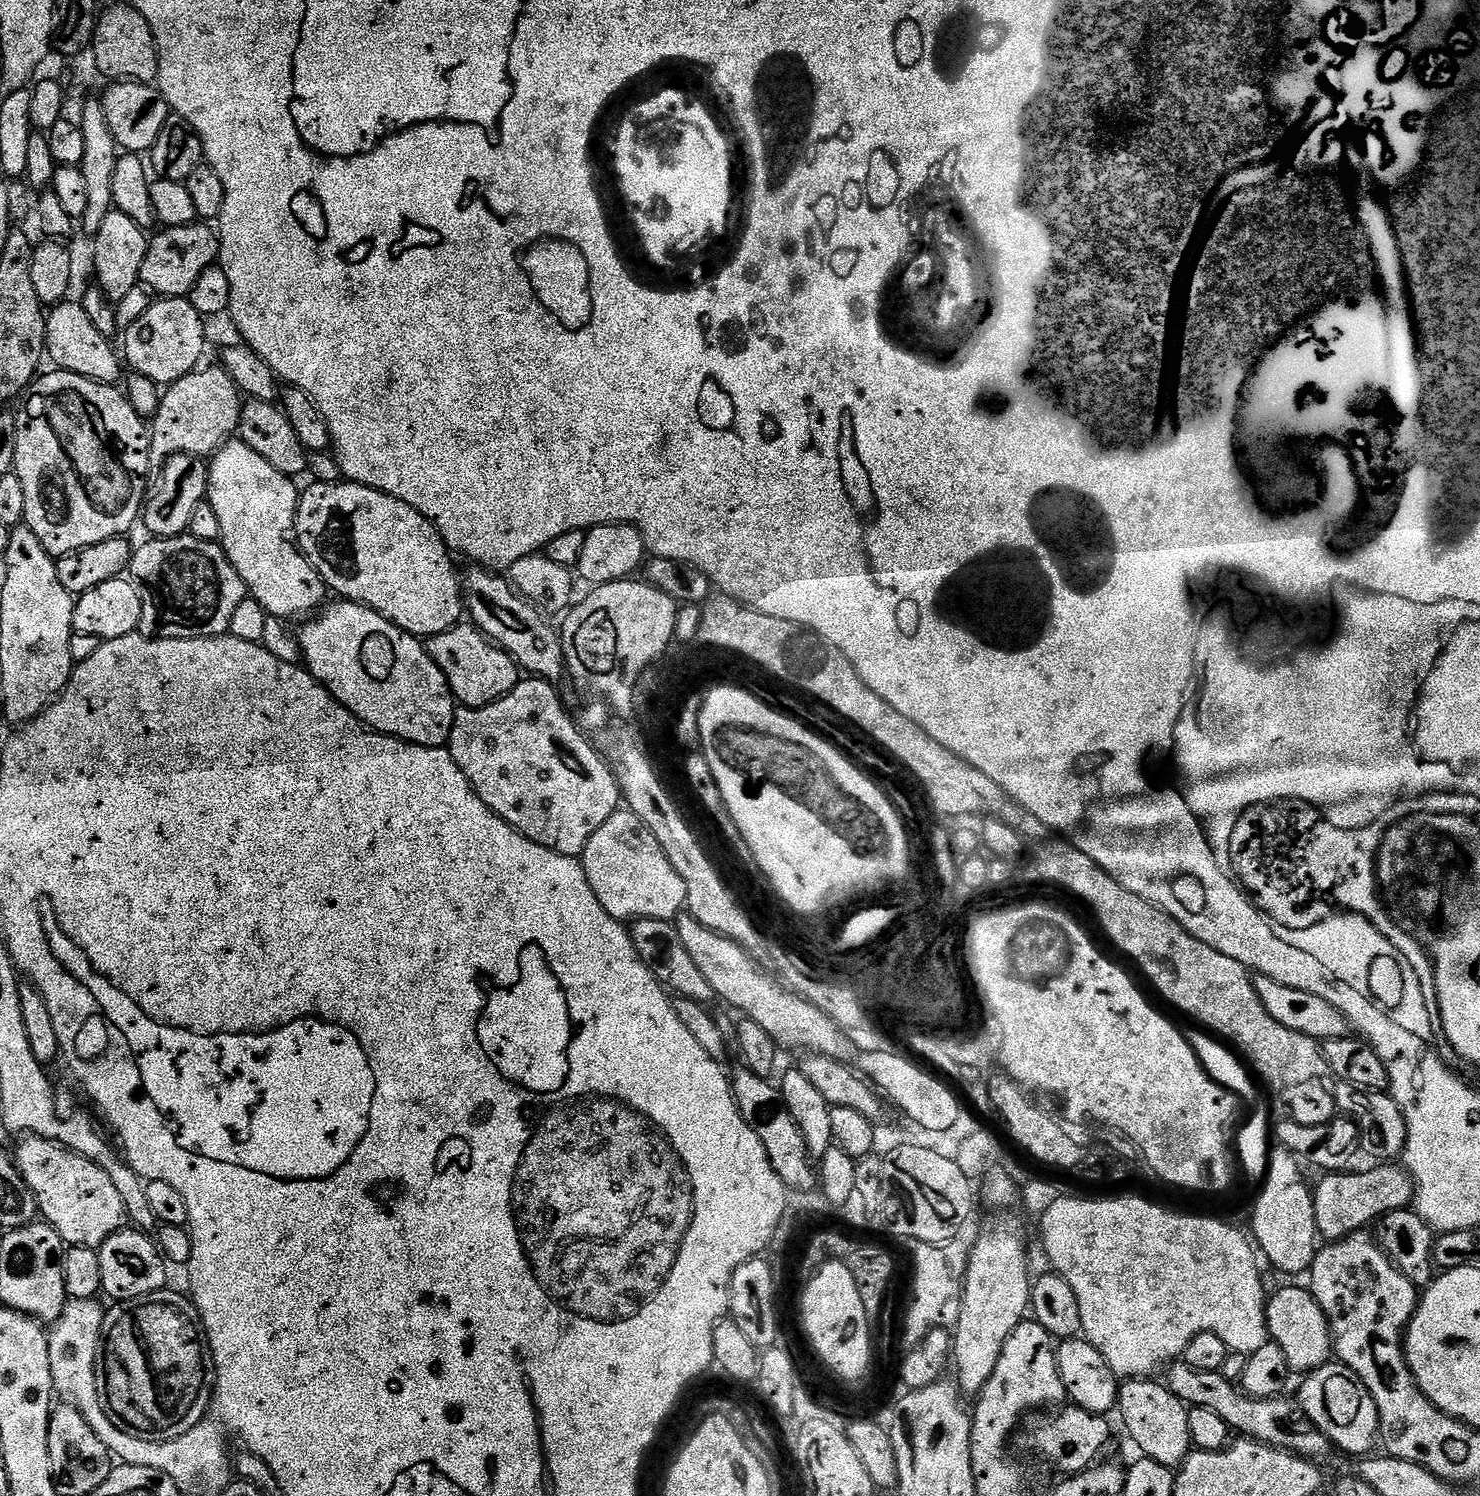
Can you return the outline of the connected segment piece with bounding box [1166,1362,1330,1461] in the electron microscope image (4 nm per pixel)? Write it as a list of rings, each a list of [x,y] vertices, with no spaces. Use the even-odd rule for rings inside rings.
[[[1176,1362],[1167,1369],[1166,1383],[1169,1390],[1186,1405],[1202,1410],[1214,1410],[1222,1422],[1226,1422],[1233,1433],[1244,1438],[1258,1440],[1262,1444],[1270,1444],[1273,1448],[1284,1448],[1287,1452],[1295,1452],[1298,1456],[1306,1456],[1310,1460],[1319,1461],[1330,1451],[1327,1438],[1306,1418],[1295,1403],[1288,1398],[1254,1398],[1244,1393],[1244,1389],[1232,1384],[1224,1377],[1223,1371],[1194,1370],[1194,1366]]]

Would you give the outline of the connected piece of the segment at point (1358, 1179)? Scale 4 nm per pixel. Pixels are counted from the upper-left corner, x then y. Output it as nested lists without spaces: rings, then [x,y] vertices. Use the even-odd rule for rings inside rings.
[[[1372,1167],[1376,1168],[1370,1169],[1369,1172],[1345,1170],[1321,1175],[1320,1185],[1315,1185],[1312,1201],[1314,1202],[1316,1230],[1325,1241],[1341,1240],[1350,1234],[1367,1229],[1372,1226],[1368,1224],[1374,1223],[1375,1225],[1389,1212],[1408,1208],[1413,1203],[1416,1185],[1413,1184],[1411,1176],[1403,1167]]]

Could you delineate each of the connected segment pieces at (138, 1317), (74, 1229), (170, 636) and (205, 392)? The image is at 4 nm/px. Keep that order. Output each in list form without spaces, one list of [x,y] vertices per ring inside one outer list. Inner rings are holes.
[[[165,1290],[151,1292],[142,1298],[121,1300],[113,1303],[104,1313],[102,1334],[100,1335],[100,1350],[96,1358],[96,1385],[98,1398],[102,1398],[102,1410],[106,1410],[106,1418],[118,1426],[118,1430],[126,1430],[126,1434],[134,1434],[134,1438],[143,1440],[173,1440],[186,1434],[191,1428],[196,1428],[208,1414],[214,1395],[216,1373],[212,1371],[212,1352],[208,1348],[208,1336],[204,1333],[204,1325],[200,1323],[200,1312],[187,1295],[180,1292]]]
[[[31,1134],[25,1135],[21,1140],[24,1141],[17,1146],[16,1152],[14,1148],[16,1168],[26,1186],[34,1194],[39,1215],[60,1235],[65,1245],[73,1248],[99,1249],[100,1245],[106,1242],[106,1238],[110,1238],[125,1227],[128,1212],[124,1209],[122,1197],[119,1196],[114,1182],[110,1182],[110,1174],[106,1174],[106,1170],[82,1158],[82,1154],[54,1143],[53,1140],[43,1140],[40,1136]]]
[[[190,534],[148,538],[132,554],[130,576],[142,598],[139,635],[153,640],[203,640],[206,636],[222,636],[229,631],[234,610],[246,597],[246,589],[238,570],[230,566],[223,548],[210,540],[199,540]]]
[[[223,367],[204,368],[167,385],[156,415],[150,420],[150,456],[163,462],[169,456],[211,457],[233,439],[240,427],[242,393]]]

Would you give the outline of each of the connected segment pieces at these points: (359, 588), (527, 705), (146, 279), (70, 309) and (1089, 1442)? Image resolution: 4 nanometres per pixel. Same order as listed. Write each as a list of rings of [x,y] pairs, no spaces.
[[[312,482],[309,485],[308,489],[303,489],[300,492],[300,505],[296,507],[296,519],[294,521],[294,540],[300,551],[304,553],[304,557],[312,563],[314,570],[318,570],[318,574],[324,580],[325,585],[331,591],[333,588],[337,592],[335,594],[337,597],[345,600],[354,600],[358,604],[366,605],[370,610],[382,614],[382,618],[394,622],[403,632],[409,632],[411,636],[431,638],[461,623],[462,617],[466,612],[464,603],[465,591],[462,587],[461,573],[456,573],[456,564],[452,561],[454,559],[453,553],[450,551],[448,543],[440,537],[440,532],[430,521],[422,518],[422,514],[418,514],[418,510],[414,510],[414,506],[406,506],[406,502],[402,502],[390,494],[351,482],[337,482],[333,484]]]
[[[524,678],[514,686],[514,690],[510,690],[501,700],[495,700],[493,704],[487,704],[481,708],[457,707],[454,726],[446,747],[448,753],[454,758],[454,762],[458,762],[458,770],[462,770],[462,774],[466,774],[466,778],[478,794],[478,798],[482,798],[482,802],[486,802],[486,806],[490,806],[490,810],[494,810],[494,814],[498,814],[498,818],[502,818],[507,824],[514,826],[514,830],[518,830],[526,838],[530,838],[530,842],[538,842],[538,846],[546,846],[550,850],[554,850],[557,856],[580,858],[584,855],[586,842],[590,842],[593,834],[621,807],[622,797],[612,769],[608,767],[607,759],[601,753],[599,756],[595,746],[576,729],[571,714],[564,709],[559,694],[552,688],[555,687],[543,678]]]
[[[197,222],[157,231],[148,241],[146,258],[142,262],[140,284],[149,293],[160,298],[187,297],[188,291],[198,282],[202,270],[213,267],[220,254],[220,237],[207,223]]]
[[[61,302],[47,313],[44,339],[47,359],[52,359],[56,363],[53,365],[61,372],[73,372],[87,380],[115,385],[120,376],[122,360],[117,349],[116,352],[112,349],[113,341],[94,330],[94,322],[90,322],[90,314],[86,314],[83,303],[68,303]]]
[[[1064,1406],[1049,1412],[1052,1412],[1049,1416],[1032,1414],[1023,1421],[1025,1432],[1019,1433],[1021,1446],[1049,1460],[1058,1471],[1064,1472],[1060,1474],[1085,1472],[1093,1467],[1101,1459],[1100,1451],[1108,1444],[1107,1419],[1075,1406]]]

